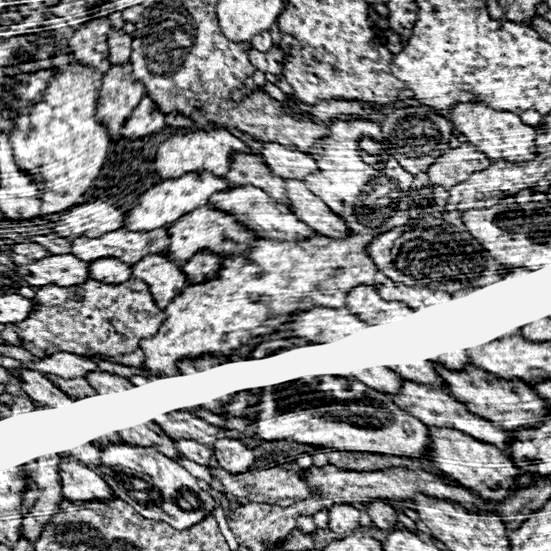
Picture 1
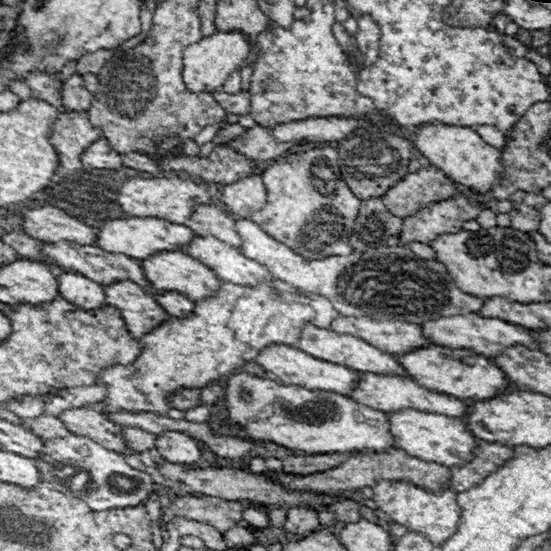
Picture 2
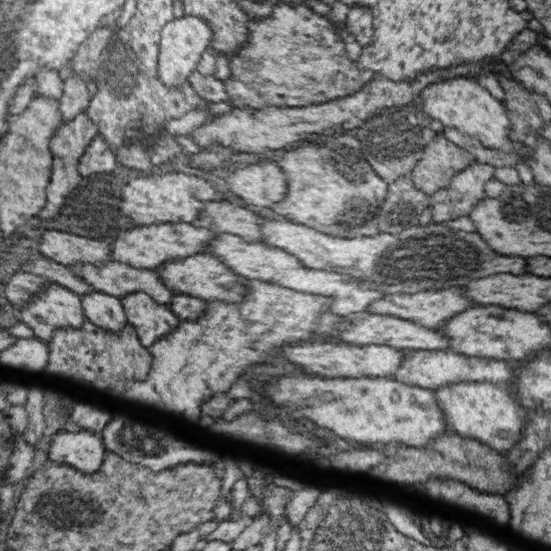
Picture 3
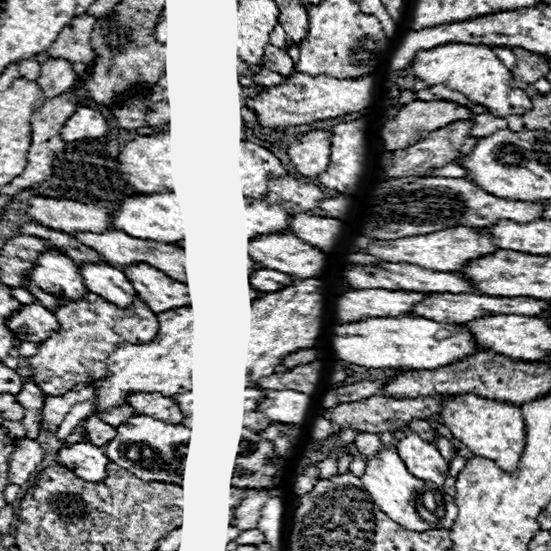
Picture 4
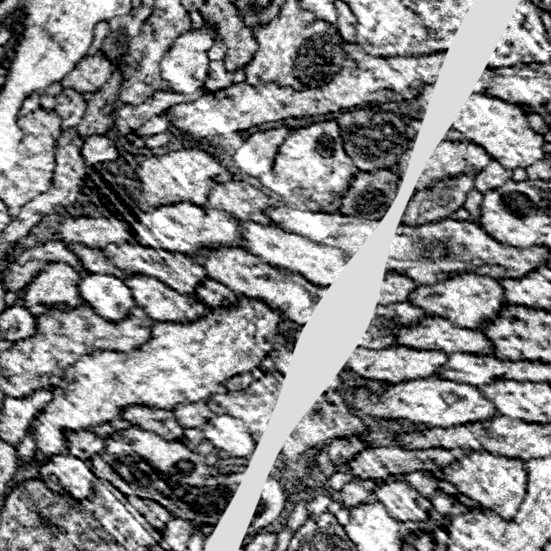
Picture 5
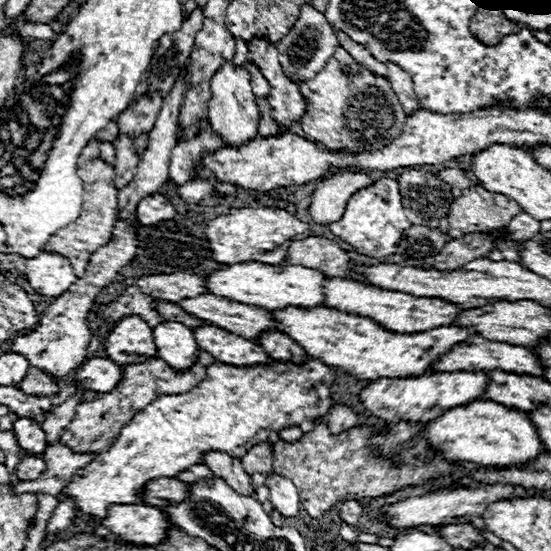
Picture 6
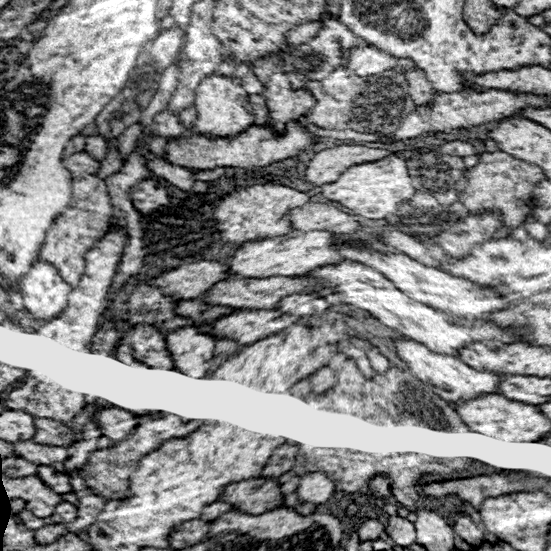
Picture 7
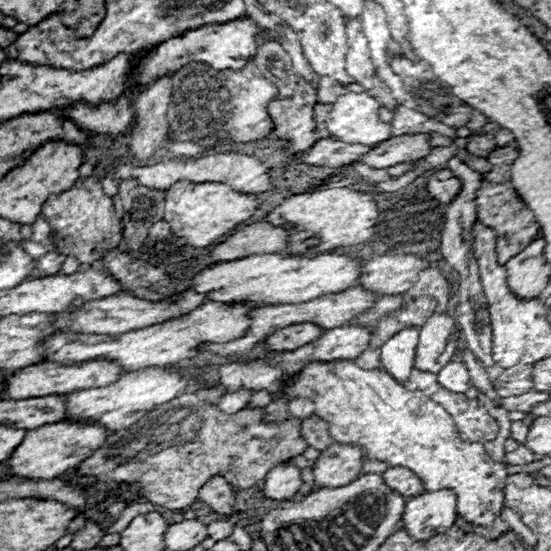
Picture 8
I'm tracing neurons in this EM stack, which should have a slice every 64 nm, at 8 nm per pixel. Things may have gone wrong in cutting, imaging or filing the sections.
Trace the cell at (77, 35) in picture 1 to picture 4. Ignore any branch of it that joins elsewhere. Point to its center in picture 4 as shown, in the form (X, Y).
(31, 69)

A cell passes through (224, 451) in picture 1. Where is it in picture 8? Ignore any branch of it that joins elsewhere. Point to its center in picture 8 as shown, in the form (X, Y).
(283, 481)

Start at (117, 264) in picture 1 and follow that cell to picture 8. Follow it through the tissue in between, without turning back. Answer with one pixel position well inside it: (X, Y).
(397, 358)

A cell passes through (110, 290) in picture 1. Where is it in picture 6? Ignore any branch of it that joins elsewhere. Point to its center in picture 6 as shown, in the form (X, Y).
(97, 422)

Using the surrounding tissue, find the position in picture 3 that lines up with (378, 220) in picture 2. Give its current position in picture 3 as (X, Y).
(410, 196)

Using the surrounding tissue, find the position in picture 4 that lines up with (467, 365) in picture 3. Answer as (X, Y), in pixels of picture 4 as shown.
(481, 299)

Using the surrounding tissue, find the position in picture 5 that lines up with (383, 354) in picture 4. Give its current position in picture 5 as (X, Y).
(388, 409)

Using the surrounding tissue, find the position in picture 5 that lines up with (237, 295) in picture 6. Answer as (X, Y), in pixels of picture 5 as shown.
(175, 248)

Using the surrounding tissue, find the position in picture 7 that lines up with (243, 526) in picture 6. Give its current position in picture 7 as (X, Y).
(260, 539)

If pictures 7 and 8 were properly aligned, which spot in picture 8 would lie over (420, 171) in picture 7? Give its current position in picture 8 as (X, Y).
(158, 194)

